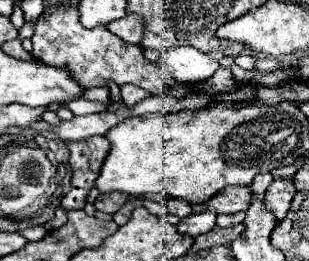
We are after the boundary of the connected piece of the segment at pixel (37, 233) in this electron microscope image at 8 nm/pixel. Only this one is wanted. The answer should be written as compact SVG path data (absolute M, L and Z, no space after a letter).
M30 225L26 229L20 229L18 233L22 237L26 237L28 241L38 241L38 239L42 239L46 235L46 229L44 229L44 225Z

